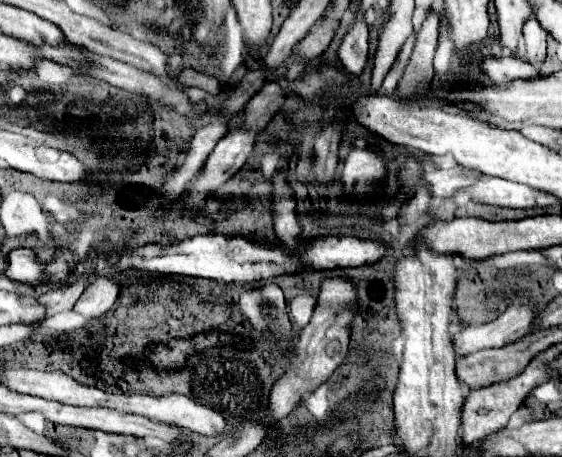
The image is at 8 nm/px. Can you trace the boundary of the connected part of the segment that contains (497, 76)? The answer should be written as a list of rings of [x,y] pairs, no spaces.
[[[482,58],[478,68],[494,82],[508,84],[508,80],[530,80],[534,76],[534,66],[518,58]]]

